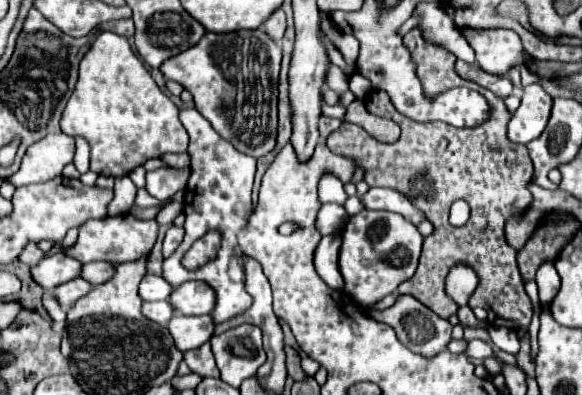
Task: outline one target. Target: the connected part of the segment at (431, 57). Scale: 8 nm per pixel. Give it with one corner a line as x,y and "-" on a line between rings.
416,28
410,30
404,36
404,46
410,50
412,60
416,62
418,80
422,84
426,98
436,98
444,90
458,88
458,86
468,88
470,82
454,74
454,62
456,62
454,54
442,50
440,46
430,46
428,42
422,42
420,30

